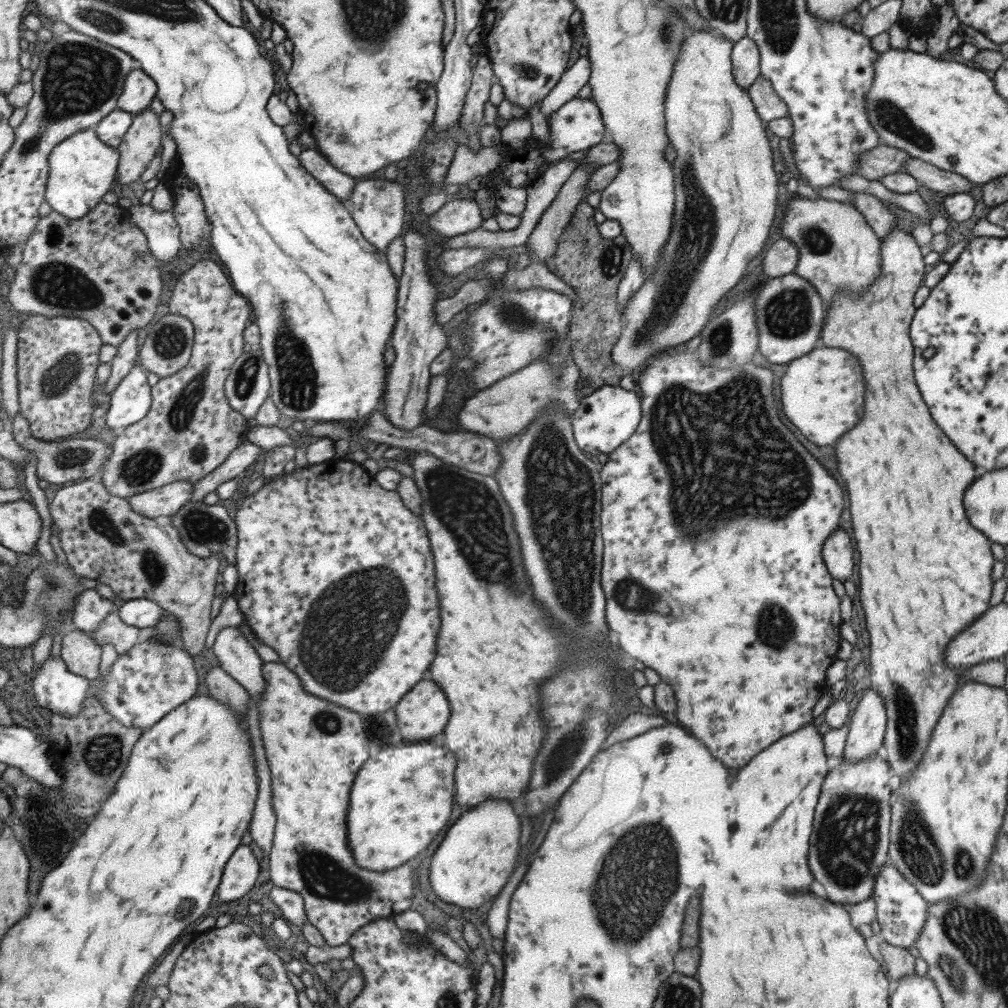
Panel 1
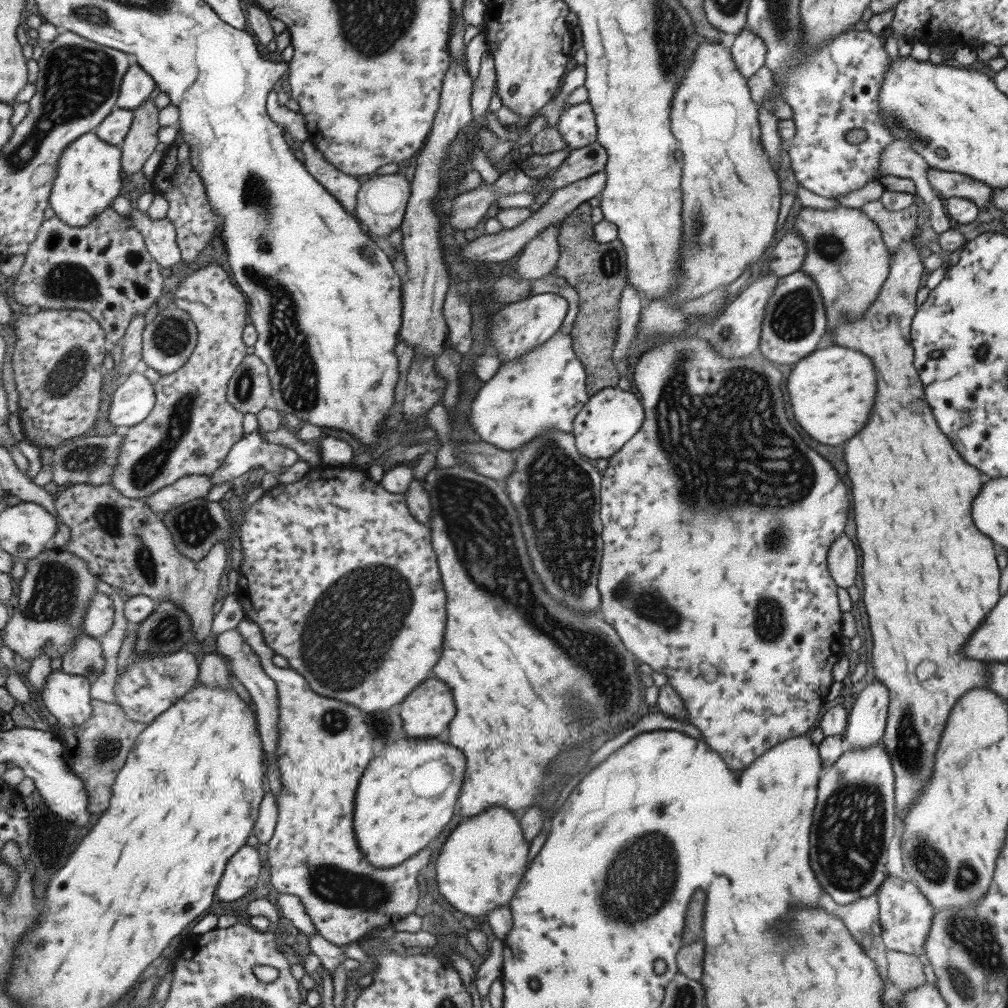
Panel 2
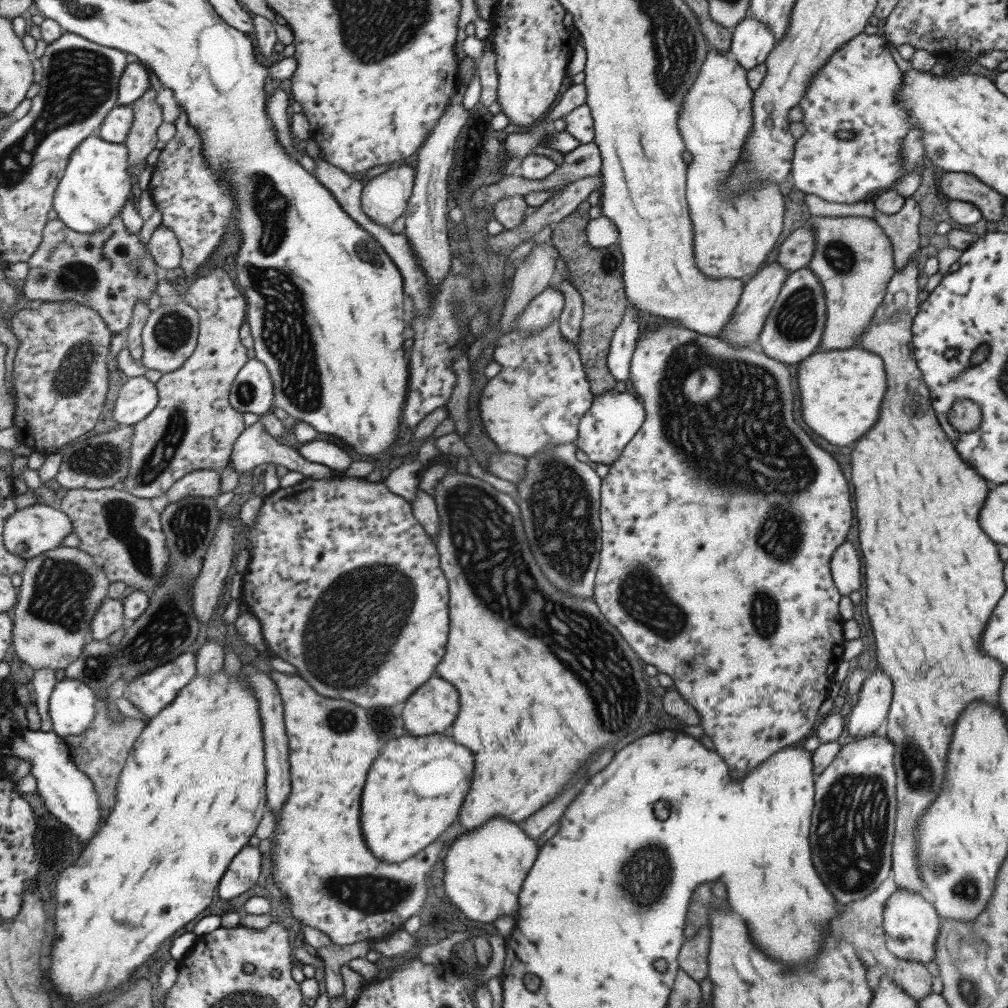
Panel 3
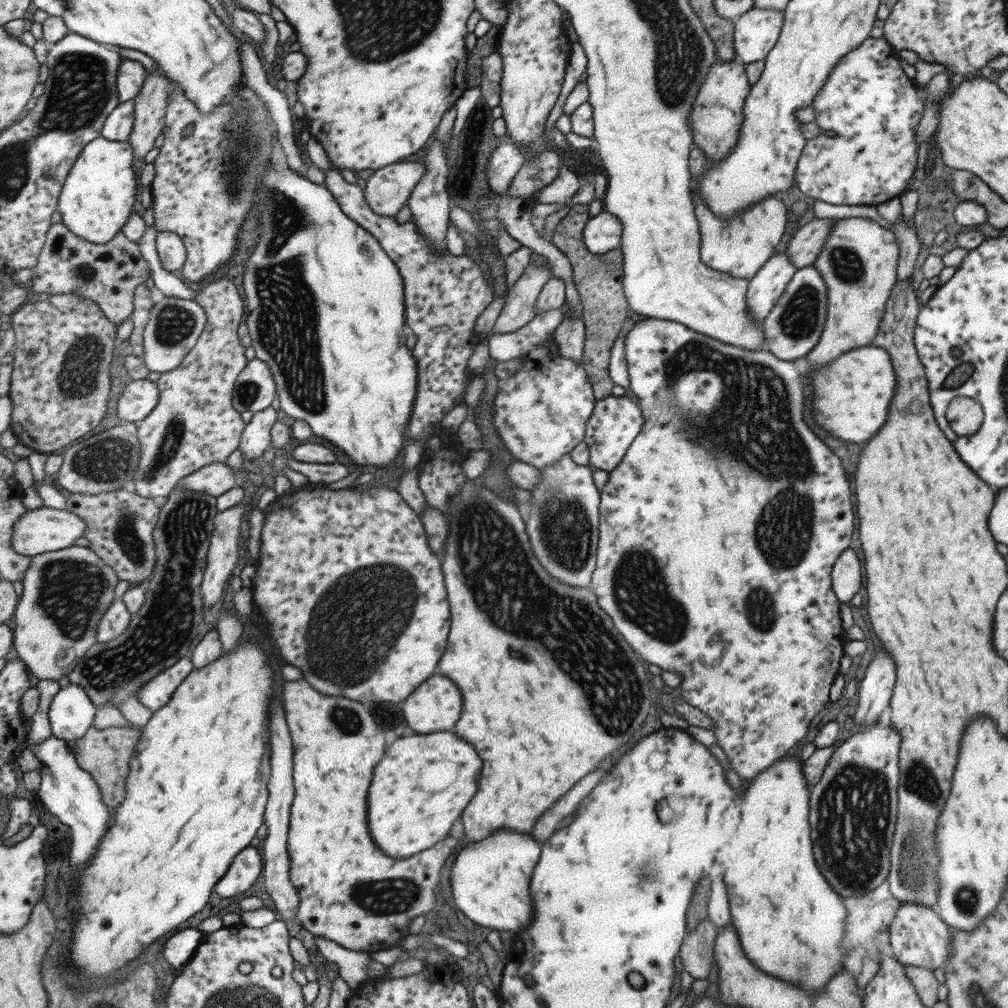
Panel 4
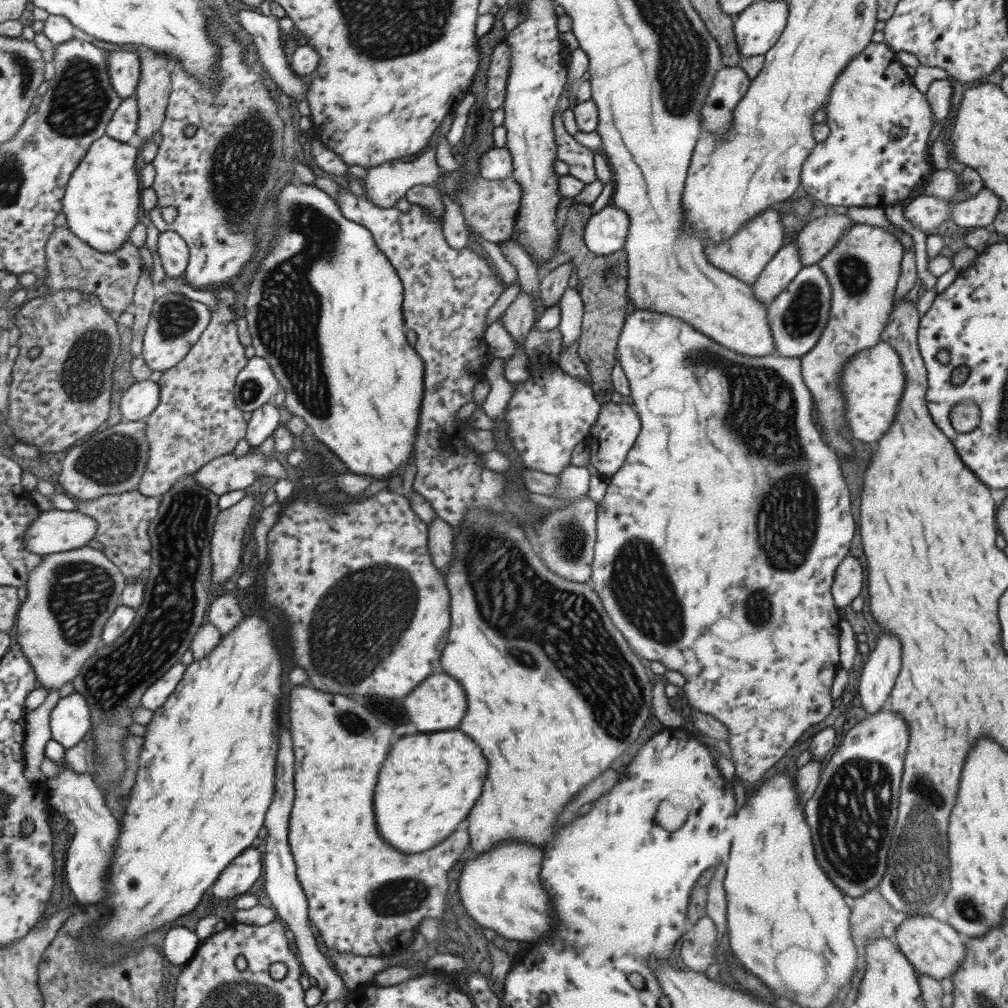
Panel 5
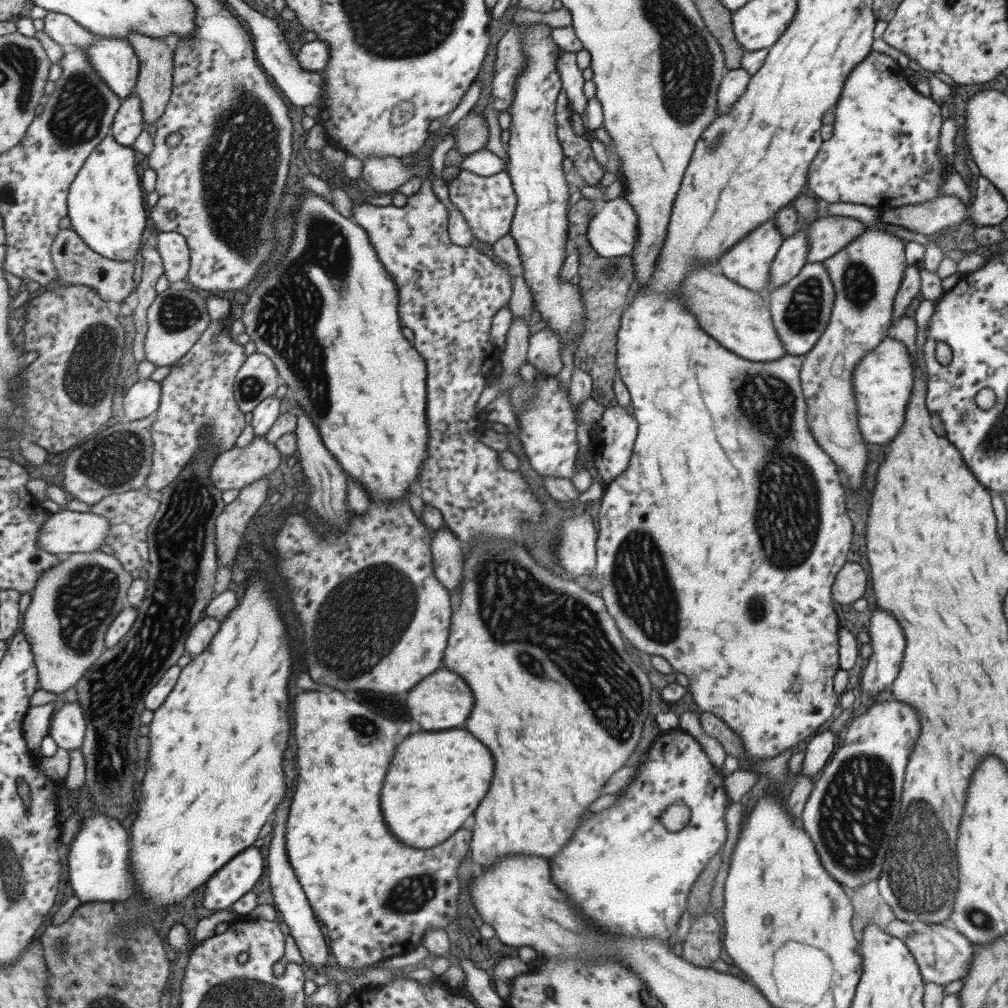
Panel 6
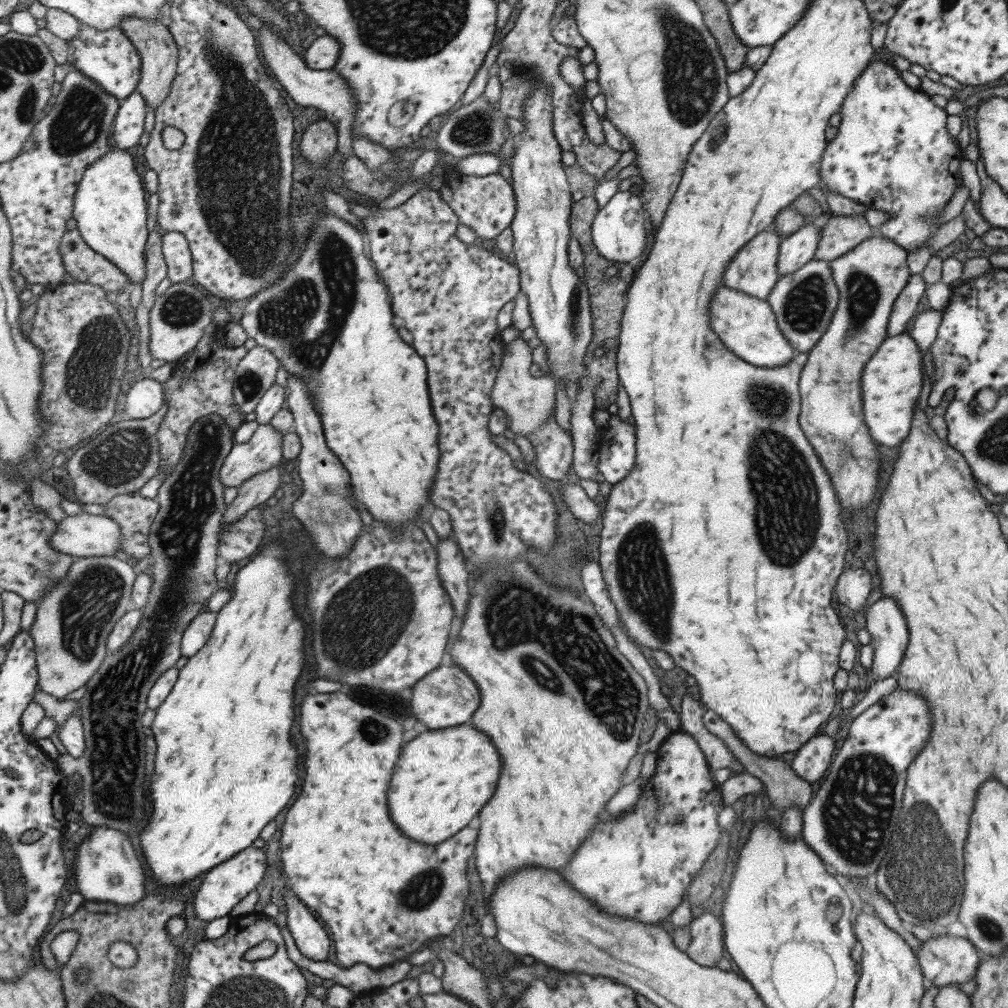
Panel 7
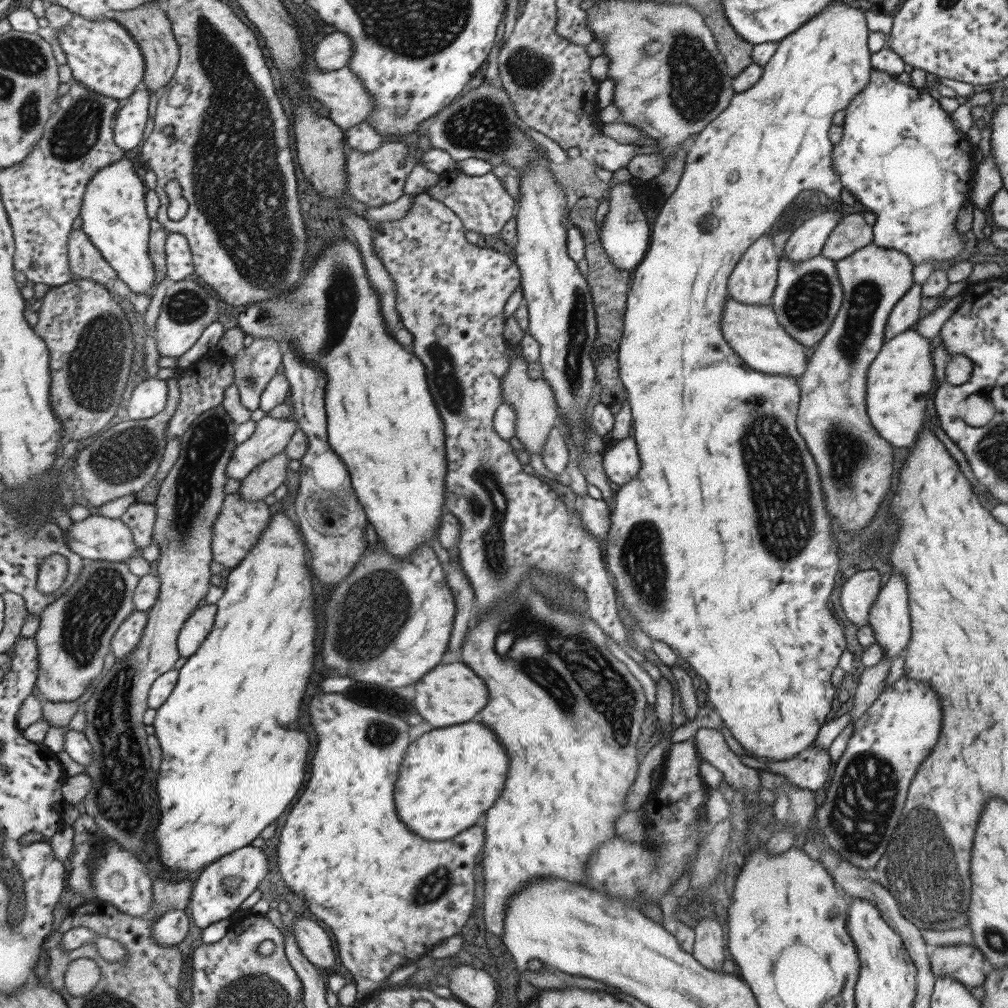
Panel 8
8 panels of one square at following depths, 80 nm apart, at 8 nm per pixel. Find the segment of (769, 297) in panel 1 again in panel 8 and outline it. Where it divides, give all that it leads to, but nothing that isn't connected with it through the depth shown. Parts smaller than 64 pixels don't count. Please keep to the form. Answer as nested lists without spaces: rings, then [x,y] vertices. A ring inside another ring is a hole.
[[[783,255],[778,258],[776,286],[770,298],[776,321],[781,328],[810,351],[823,338],[842,301],[841,285],[833,260],[817,256],[801,262],[792,262]]]

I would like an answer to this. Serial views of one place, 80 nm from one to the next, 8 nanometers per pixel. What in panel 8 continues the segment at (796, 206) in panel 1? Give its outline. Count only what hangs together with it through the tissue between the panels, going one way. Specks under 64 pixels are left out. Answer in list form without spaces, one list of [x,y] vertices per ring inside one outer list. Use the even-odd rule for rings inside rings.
[[[871,243],[841,260],[834,261],[834,265],[841,291],[843,291],[842,301],[823,338],[809,351],[806,365],[797,380],[800,390],[797,430],[817,464],[821,492],[825,496],[827,514],[833,520],[833,527],[845,532],[861,532],[869,524],[879,504],[889,492],[893,462],[891,454],[893,446],[878,437],[866,413],[864,397],[866,370],[884,342],[883,333],[890,310],[913,286],[912,262],[899,250],[879,248]]]

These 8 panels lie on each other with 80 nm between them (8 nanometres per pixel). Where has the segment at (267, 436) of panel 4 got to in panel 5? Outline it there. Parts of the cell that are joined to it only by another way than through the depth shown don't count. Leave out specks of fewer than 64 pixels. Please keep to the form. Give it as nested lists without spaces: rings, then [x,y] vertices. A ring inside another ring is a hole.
[[[268,402],[252,412],[246,439],[253,448],[260,447],[280,427],[282,423],[279,410],[279,406]]]

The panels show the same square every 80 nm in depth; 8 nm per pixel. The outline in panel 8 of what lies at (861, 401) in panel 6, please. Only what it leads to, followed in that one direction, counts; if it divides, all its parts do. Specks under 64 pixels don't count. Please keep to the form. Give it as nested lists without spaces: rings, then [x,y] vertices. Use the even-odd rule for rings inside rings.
[[[907,329],[883,342],[866,370],[865,408],[879,438],[897,448],[911,448],[917,431],[925,425],[925,402],[931,390],[931,341],[916,330]]]

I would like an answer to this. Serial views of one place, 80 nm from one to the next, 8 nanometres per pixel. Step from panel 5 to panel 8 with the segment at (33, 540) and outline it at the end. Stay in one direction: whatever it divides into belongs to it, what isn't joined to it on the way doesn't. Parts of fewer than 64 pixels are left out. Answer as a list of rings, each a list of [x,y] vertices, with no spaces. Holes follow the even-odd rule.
[[[92,513],[82,521],[73,522],[64,537],[64,541],[73,552],[76,552],[85,560],[125,562],[131,555],[139,554],[141,556],[141,548],[136,545],[132,532],[125,522],[121,519],[101,516],[97,513]]]

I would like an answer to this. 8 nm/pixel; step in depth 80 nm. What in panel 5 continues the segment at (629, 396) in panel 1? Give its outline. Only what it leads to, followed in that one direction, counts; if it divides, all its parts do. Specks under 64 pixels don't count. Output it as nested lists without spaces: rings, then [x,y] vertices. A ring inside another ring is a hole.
[[[612,401],[600,404],[595,422],[588,428],[588,435],[584,438],[590,450],[589,462],[596,472],[609,478],[624,463],[624,456],[631,448],[639,431],[640,420],[631,405]]]

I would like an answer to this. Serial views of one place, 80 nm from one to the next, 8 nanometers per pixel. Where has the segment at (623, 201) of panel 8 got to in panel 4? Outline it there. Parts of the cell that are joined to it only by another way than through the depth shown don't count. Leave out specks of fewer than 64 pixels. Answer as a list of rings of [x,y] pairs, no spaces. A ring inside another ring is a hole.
[[[601,210],[597,216],[589,218],[583,231],[584,246],[592,254],[608,253],[619,249],[621,242],[621,223],[617,217]]]

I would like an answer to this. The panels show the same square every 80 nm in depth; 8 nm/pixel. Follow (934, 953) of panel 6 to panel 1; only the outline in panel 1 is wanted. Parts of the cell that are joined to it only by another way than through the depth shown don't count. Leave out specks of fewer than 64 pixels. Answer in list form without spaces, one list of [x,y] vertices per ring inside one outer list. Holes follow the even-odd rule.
[[[885,864],[879,869],[874,878],[870,898],[875,903],[876,920],[880,934],[890,945],[901,948],[911,948],[927,916],[928,902],[917,892],[917,889],[899,874],[899,871]]]

